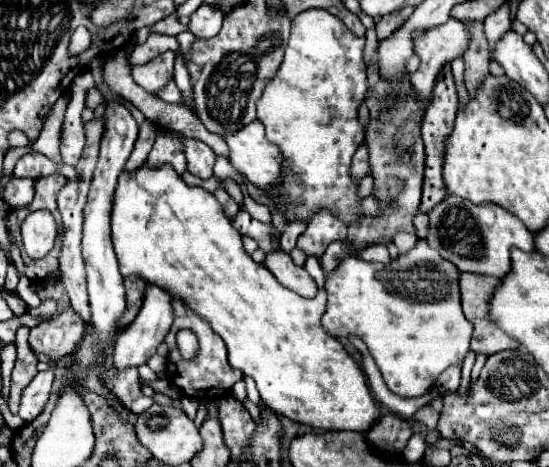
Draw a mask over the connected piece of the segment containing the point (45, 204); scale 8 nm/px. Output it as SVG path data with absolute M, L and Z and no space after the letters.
M50 174L50 176L44 176L40 180L36 180L34 184L34 200L26 206L30 212L36 212L36 210L50 210L56 218L60 216L58 212L58 206L56 206L56 194L58 190L66 184L68 180L62 176L62 174Z

